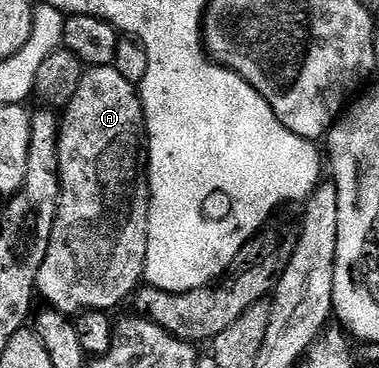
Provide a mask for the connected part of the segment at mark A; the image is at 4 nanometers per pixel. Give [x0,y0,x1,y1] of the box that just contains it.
[36,65,148,316]

